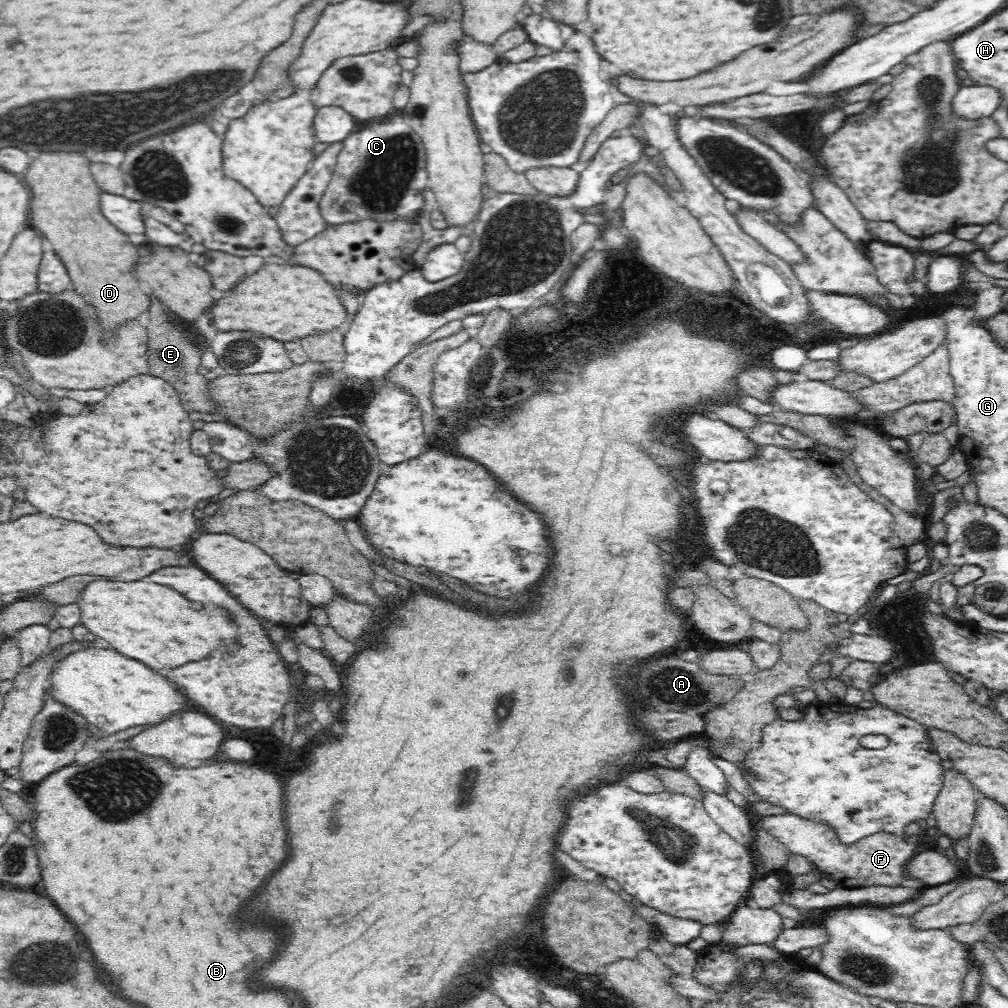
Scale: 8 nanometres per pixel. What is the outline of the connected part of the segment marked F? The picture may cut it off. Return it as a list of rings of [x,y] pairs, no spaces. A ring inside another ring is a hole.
[[[794,814],[768,816],[761,822],[763,828],[776,835],[791,853],[808,858],[840,887],[898,886],[906,878],[904,866],[916,856],[918,848],[916,836],[884,831],[860,837],[850,844],[842,843],[832,825]]]

